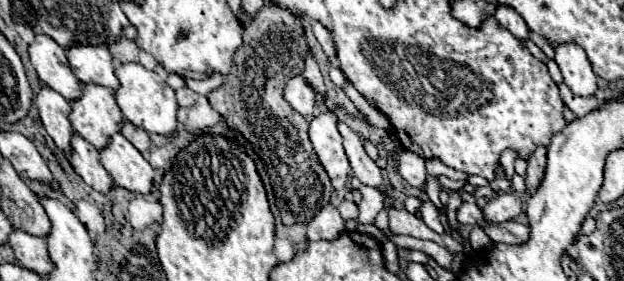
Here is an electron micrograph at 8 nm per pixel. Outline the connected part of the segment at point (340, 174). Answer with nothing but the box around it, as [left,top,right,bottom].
[309,111,349,189]

